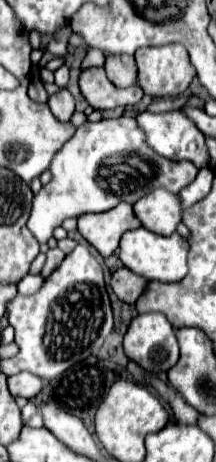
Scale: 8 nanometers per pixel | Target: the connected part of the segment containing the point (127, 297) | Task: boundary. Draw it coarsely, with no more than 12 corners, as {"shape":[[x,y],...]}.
{"shape":[[126,267],[112,273],[112,291],[120,301],[136,303],[144,277]]}

